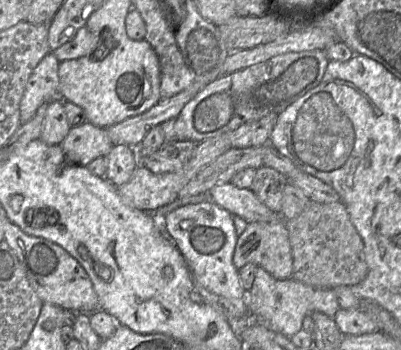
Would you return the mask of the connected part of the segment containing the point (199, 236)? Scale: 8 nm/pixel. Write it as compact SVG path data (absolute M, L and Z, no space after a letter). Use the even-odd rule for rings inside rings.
M207 199L178 207L158 221L184 256L194 282L227 299L244 300L247 306L247 292L241 284L239 270L233 264L238 236L232 214Z

